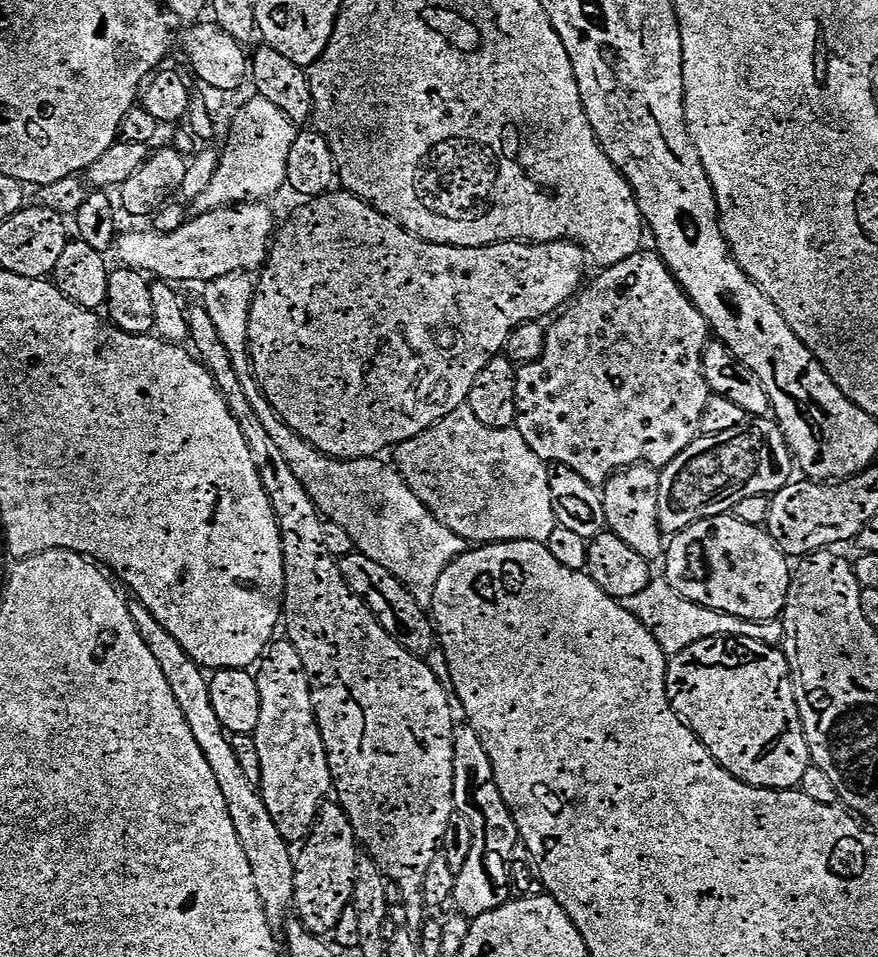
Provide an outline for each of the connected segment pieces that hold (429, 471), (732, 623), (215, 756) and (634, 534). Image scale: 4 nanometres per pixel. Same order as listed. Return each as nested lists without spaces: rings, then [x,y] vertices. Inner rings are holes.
[[[465,406],[454,410],[450,414],[446,414],[446,418],[442,418],[422,434],[418,434],[414,438],[407,440],[406,443],[399,445],[395,449],[395,452],[395,467],[398,469],[400,475],[404,477],[405,482],[410,486],[410,490],[415,496],[450,531],[458,534],[473,545],[501,544],[503,540],[543,540],[548,542],[551,541],[552,531],[557,531],[558,525],[554,518],[554,510],[550,506],[550,486],[548,485],[549,465],[545,461],[540,460],[538,454],[534,454],[534,450],[530,450],[530,446],[526,446],[526,438],[522,438],[522,434],[514,426],[510,428],[492,428],[489,424],[478,422],[478,418],[474,418],[471,407]]]
[[[663,578],[653,579],[634,598],[626,602],[627,610],[636,616],[638,622],[650,632],[658,642],[664,655],[669,657],[686,650],[686,646],[694,646],[694,642],[702,642],[702,638],[718,638],[733,636],[734,638],[750,638],[760,640],[764,644],[779,645],[782,640],[782,628],[779,623],[762,620],[743,620],[715,612],[704,606],[698,606],[686,598],[682,598]]]
[[[197,735],[198,750],[202,750],[206,762],[210,764],[210,770],[214,770],[218,790],[222,790],[222,798],[226,798],[234,830],[238,830],[242,850],[246,850],[246,862],[250,862],[250,870],[254,870],[254,886],[258,890],[258,898],[264,904],[268,925],[273,930],[280,930],[294,908],[294,852],[293,849],[288,849],[291,848],[289,841],[284,840],[282,834],[278,834],[278,826],[274,826],[274,818],[270,818],[270,810],[266,810],[257,785],[248,781],[248,776],[240,765],[240,756],[231,744],[233,741],[227,735],[219,735]]]
[[[638,464],[634,468],[625,468],[615,476],[608,477],[608,483],[603,485],[602,499],[604,501],[604,522],[615,536],[622,538],[630,550],[638,553],[643,560],[652,562],[662,552],[662,533],[658,526],[656,511],[658,510],[658,482],[657,469],[645,464]]]

